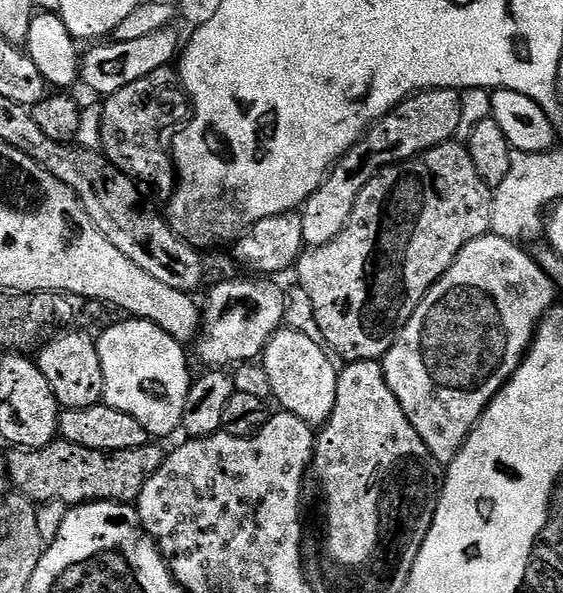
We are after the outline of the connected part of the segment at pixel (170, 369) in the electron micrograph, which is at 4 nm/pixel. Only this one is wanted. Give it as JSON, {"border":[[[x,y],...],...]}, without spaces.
{"border":[[[122,318],[119,324],[104,329],[97,341],[100,370],[104,372],[103,401],[116,410],[124,410],[124,414],[132,414],[132,418],[136,418],[136,422],[140,422],[151,437],[170,436],[174,431],[177,433],[182,426],[184,402],[188,402],[188,390],[192,383],[184,344],[172,338],[172,334],[160,330],[160,326],[137,318]]]}

